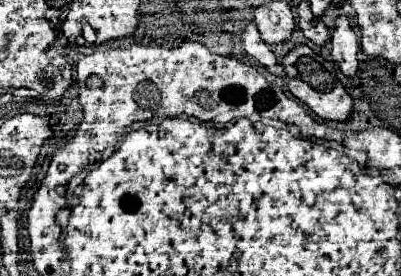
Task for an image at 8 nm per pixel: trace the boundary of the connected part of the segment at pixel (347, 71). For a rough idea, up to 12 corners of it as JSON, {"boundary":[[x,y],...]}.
{"boundary":[[337,16],[329,48],[345,76],[357,70],[359,42]]}

